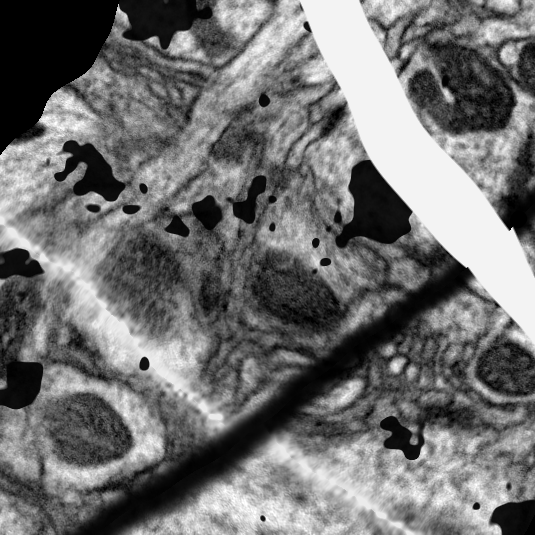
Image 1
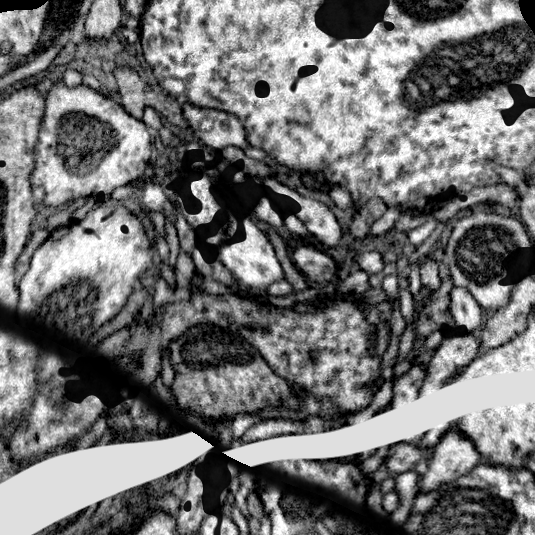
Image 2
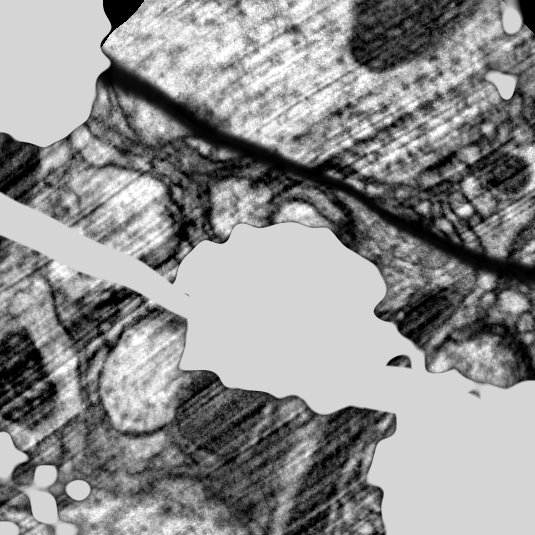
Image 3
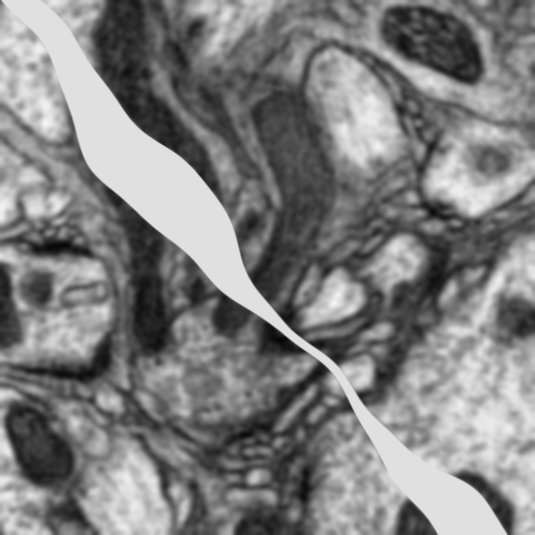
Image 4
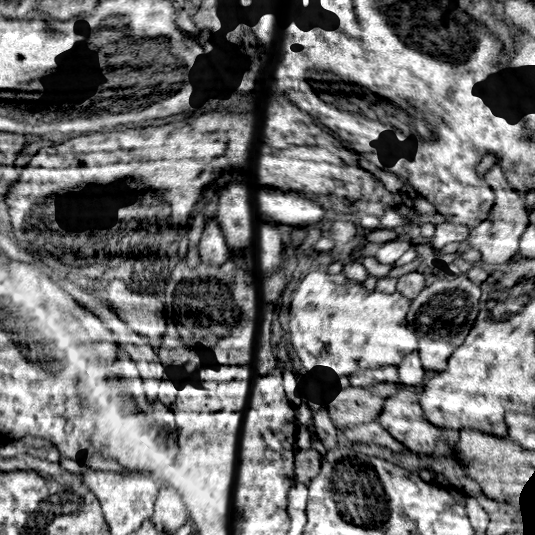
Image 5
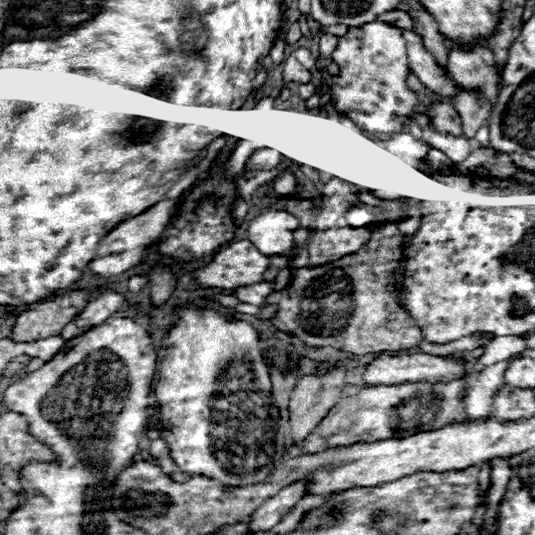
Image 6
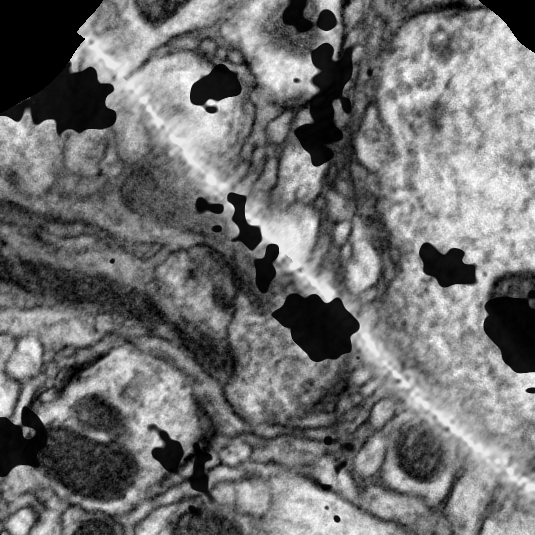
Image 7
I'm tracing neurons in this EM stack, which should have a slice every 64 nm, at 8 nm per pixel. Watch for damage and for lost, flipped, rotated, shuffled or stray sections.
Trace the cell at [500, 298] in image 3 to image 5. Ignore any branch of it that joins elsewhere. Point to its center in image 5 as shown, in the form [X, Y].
[376, 435]

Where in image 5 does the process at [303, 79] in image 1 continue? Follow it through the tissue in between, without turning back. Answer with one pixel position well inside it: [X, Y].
[167, 510]

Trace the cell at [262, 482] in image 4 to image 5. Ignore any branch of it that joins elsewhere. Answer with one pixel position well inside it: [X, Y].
[387, 285]

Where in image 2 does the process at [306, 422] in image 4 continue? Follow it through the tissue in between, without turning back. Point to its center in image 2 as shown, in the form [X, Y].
[388, 221]

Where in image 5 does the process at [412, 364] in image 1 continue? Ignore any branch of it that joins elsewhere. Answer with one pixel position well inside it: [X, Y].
[389, 252]

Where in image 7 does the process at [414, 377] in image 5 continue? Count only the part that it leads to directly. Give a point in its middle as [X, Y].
[367, 461]

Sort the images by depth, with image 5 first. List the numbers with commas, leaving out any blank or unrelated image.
5, 6, 1, 2, 7, 4, 3

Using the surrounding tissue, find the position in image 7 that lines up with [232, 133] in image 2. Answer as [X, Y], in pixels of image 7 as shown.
[379, 162]

